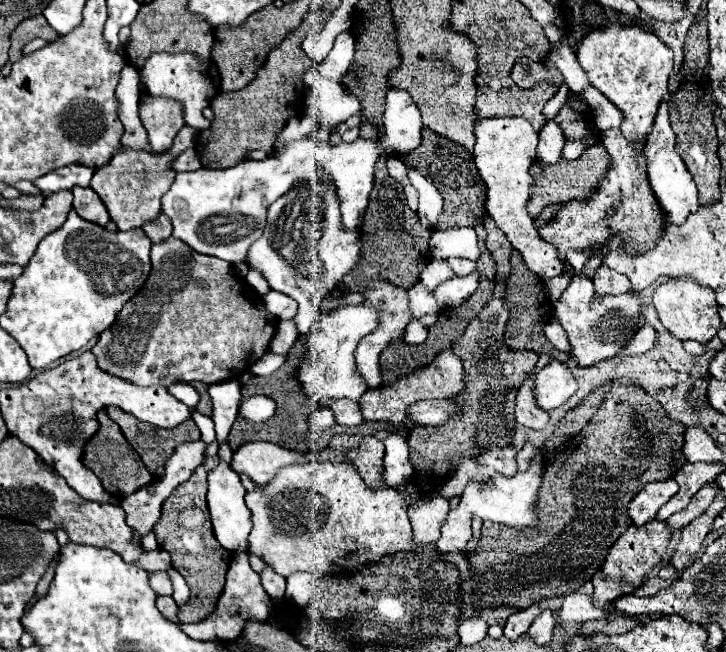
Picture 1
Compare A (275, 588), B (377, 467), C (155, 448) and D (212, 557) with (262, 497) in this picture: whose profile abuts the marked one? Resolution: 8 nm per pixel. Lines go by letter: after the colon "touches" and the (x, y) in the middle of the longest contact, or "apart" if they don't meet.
A: touches (273, 573)
B: touches (363, 479)
C: apart
D: apart

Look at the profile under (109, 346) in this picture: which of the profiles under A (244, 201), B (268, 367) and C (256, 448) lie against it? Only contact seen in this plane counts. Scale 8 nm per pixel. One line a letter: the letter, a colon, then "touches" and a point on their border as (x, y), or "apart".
A: touches (199, 252)
B: touches (258, 359)
C: apart

